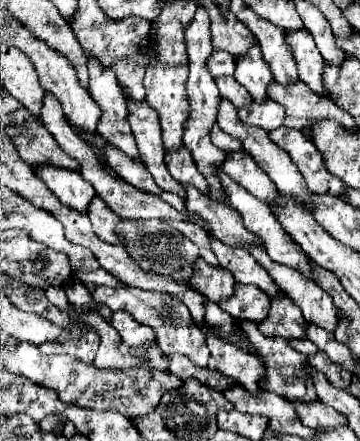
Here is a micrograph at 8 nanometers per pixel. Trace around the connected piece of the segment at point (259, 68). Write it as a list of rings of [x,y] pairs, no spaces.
[[[254,46],[254,50],[250,50],[250,54],[246,54],[246,58],[236,60],[234,78],[250,92],[254,102],[264,102],[268,98],[268,92],[266,92],[268,84],[274,82],[270,68],[266,66],[258,46]]]

